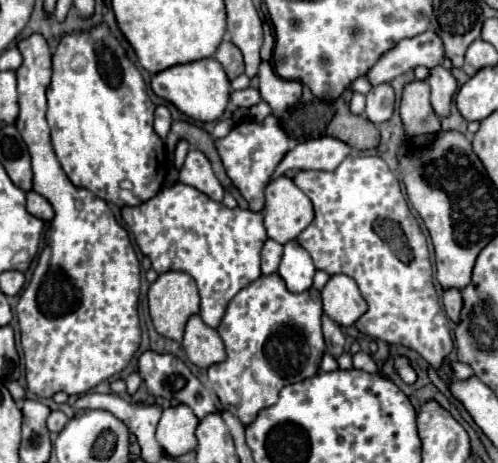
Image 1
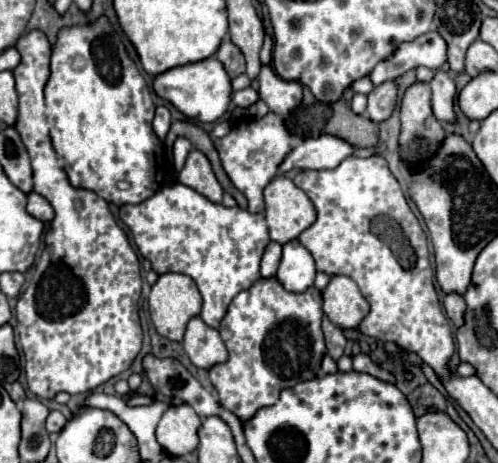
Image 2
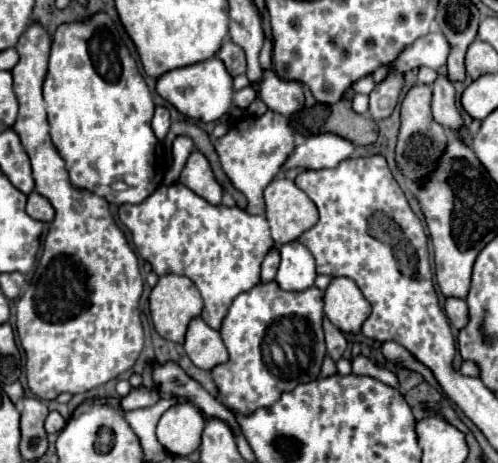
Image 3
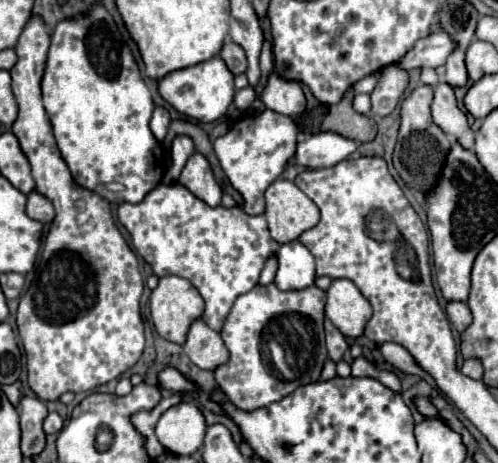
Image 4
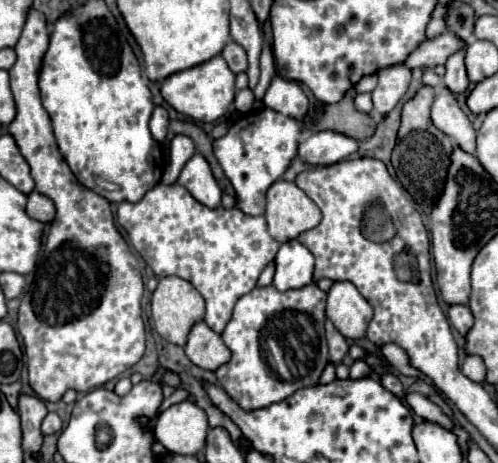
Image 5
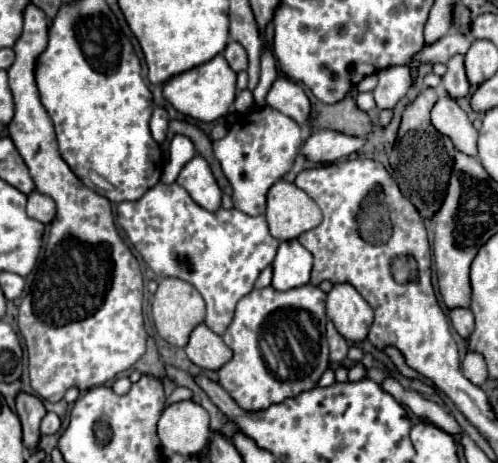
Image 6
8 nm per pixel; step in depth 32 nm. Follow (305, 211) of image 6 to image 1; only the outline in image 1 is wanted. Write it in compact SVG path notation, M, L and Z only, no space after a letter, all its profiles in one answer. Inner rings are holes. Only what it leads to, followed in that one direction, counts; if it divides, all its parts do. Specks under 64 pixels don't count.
M280 176L266 186L264 224L268 236L278 244L294 240L314 220L310 198L292 182Z

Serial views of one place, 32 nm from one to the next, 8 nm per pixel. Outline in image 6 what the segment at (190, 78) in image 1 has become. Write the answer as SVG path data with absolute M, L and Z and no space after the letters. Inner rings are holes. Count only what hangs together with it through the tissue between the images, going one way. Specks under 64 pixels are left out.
M222 54L210 62L182 72L164 84L164 98L182 114L202 122L214 122L222 118L236 98L236 72L228 66Z

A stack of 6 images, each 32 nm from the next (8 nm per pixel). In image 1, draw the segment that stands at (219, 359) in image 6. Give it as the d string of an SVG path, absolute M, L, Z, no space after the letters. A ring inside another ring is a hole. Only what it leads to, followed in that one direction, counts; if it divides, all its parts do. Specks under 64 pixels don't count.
M192 316L186 324L182 346L190 358L192 364L198 368L210 368L212 364L226 360L224 342L218 336L218 332L210 326L206 326L200 316Z

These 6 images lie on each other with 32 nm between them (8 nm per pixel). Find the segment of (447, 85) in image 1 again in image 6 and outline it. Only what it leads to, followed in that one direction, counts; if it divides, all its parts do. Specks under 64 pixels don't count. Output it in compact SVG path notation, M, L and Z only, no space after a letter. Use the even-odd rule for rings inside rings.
M442 94L442 98L436 102L436 108L432 108L432 124L440 134L454 142L456 150L474 158L478 156L478 132L466 112L448 94Z

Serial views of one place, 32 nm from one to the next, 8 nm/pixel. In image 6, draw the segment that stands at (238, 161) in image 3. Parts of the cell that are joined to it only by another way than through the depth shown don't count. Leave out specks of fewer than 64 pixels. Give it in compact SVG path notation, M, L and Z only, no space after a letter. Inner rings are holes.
M270 106L252 110L244 114L222 140L214 142L214 156L218 158L224 176L232 184L232 202L238 210L250 216L258 216L266 212L266 192L278 182L286 172L290 172L298 152L302 146L302 130L300 126L276 112Z

